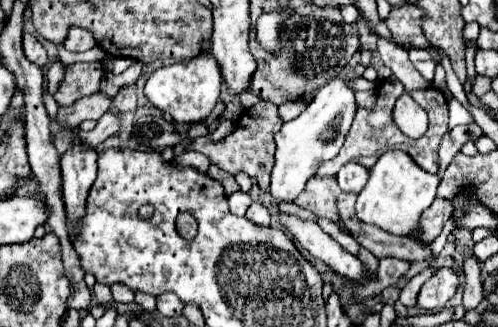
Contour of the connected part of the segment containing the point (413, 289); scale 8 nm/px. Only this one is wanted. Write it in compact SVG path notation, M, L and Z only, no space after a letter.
M429 266L423 271L423 273L419 273L419 275L415 275L413 279L409 279L407 281L407 285L401 289L401 297L399 297L399 301L405 305L405 307L411 307L411 305L415 305L415 295L419 293L419 287L433 275L433 271L437 269L433 266Z

